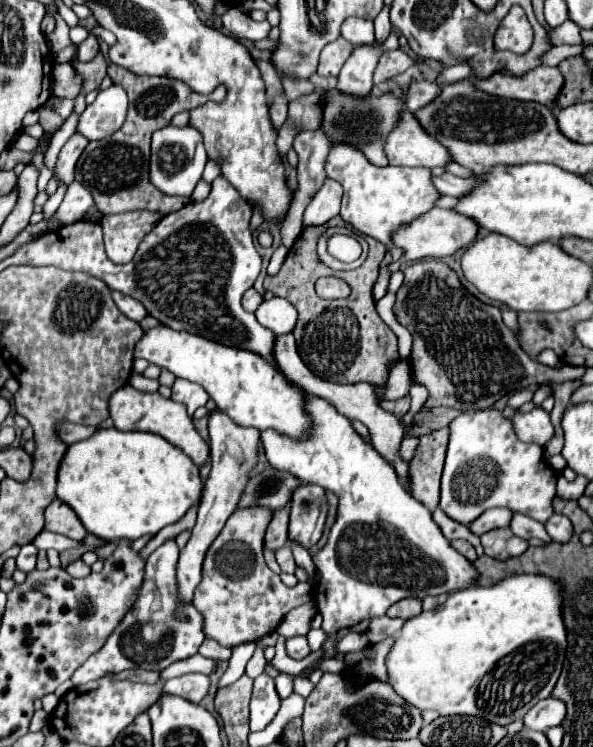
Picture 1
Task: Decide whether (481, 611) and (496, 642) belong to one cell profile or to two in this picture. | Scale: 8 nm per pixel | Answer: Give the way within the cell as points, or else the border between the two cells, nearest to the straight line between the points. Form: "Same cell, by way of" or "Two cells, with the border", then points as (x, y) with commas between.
Same cell, by way of (498, 631)

